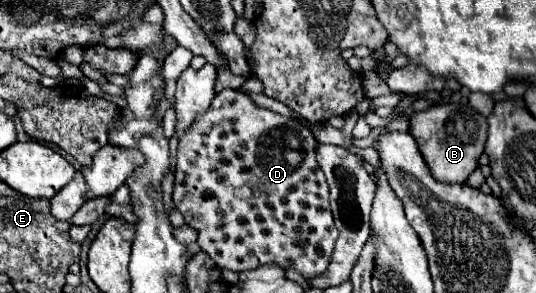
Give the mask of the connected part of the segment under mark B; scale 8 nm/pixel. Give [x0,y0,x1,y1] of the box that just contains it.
[410,104,488,184]

